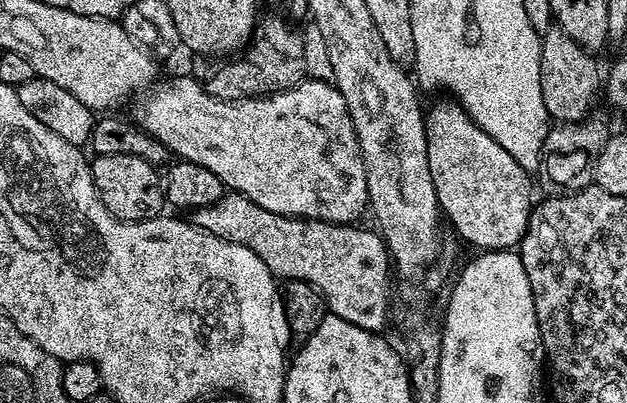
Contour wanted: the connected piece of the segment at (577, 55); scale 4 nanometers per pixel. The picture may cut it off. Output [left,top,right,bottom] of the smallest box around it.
[541,25,603,123]

